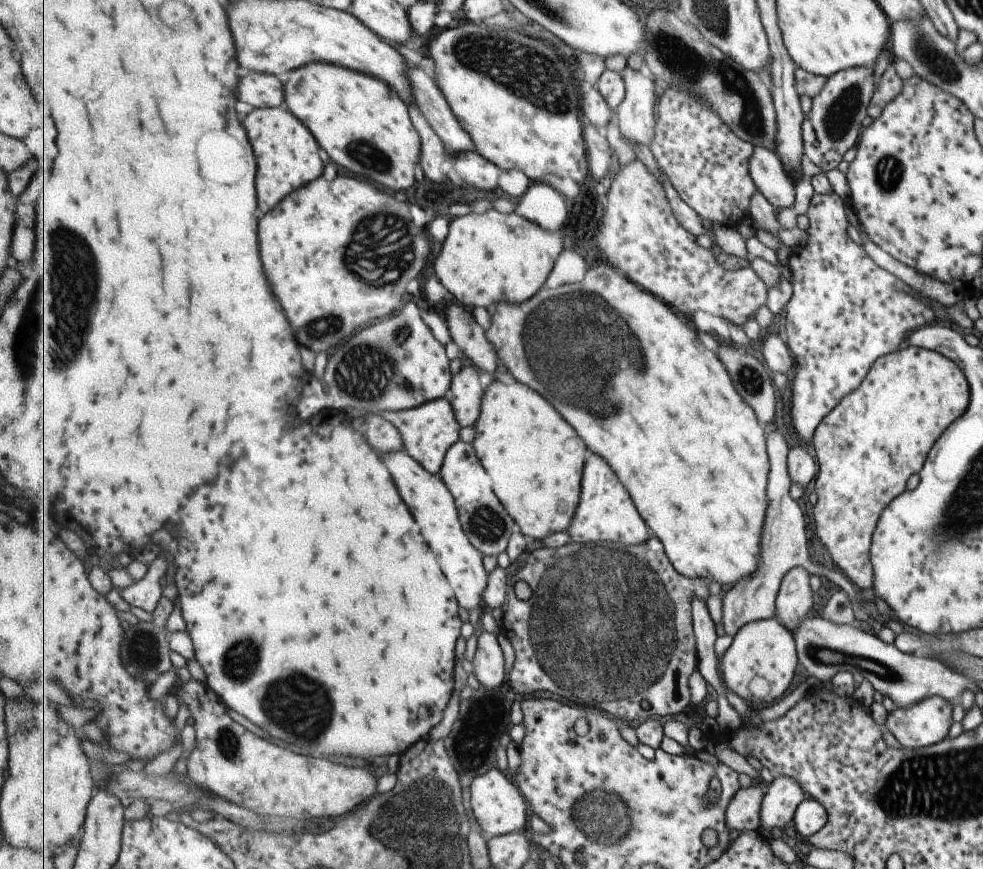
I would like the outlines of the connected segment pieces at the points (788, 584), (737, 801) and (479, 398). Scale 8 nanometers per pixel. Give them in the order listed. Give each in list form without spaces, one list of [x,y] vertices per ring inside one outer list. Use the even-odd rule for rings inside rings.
[[[795,566],[783,578],[779,596],[777,596],[776,618],[794,635],[795,630],[801,626],[801,618],[805,618],[815,601],[808,579],[809,575],[805,568]]]
[[[755,784],[751,788],[740,789],[737,792],[727,813],[727,823],[731,830],[743,833],[761,828],[761,802],[766,792],[763,784]]]
[[[470,364],[455,375],[448,398],[456,412],[461,427],[475,426],[480,421],[486,390],[485,376],[479,376],[478,368]]]

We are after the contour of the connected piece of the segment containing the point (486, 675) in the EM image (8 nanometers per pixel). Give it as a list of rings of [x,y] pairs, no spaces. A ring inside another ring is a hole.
[[[483,631],[478,641],[478,650],[474,661],[474,675],[480,686],[489,689],[501,688],[506,684],[505,654],[493,632]]]

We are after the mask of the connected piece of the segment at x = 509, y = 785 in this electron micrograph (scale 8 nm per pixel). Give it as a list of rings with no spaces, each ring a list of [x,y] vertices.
[[[494,767],[486,774],[473,780],[471,789],[468,790],[468,797],[478,825],[492,837],[503,834],[524,832],[531,813],[531,807],[527,804],[525,796],[521,794],[521,788],[512,780],[507,771],[501,771]]]

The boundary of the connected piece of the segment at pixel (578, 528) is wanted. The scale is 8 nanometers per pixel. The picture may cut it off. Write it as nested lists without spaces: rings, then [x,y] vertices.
[[[591,453],[585,464],[584,493],[568,532],[574,542],[593,544],[604,541],[619,546],[645,544],[653,536],[631,494],[617,478],[615,470],[607,464],[605,458],[596,453]]]

